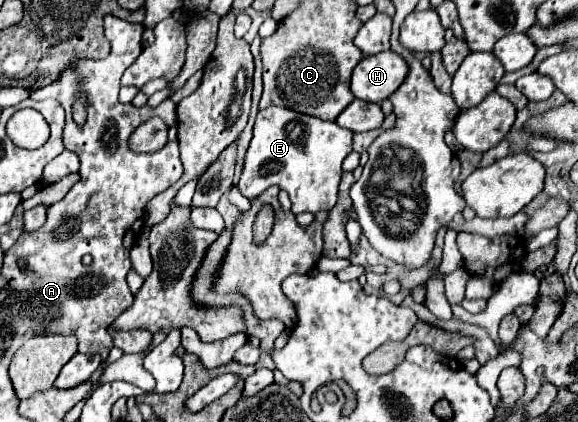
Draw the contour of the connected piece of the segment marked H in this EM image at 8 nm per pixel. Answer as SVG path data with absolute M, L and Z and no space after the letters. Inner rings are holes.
M393 50L365 56L353 70L351 92L365 102L383 102L403 84L407 72L407 60Z

